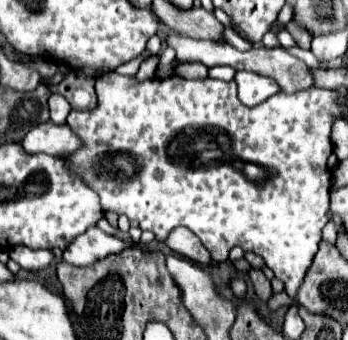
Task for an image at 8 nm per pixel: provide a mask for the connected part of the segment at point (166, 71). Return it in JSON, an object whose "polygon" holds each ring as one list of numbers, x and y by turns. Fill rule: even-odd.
{"polygon":[[166,47,158,57,160,57,160,61,158,61,158,69,156,69,154,77,164,79,168,75,174,75,174,51,170,47]]}

